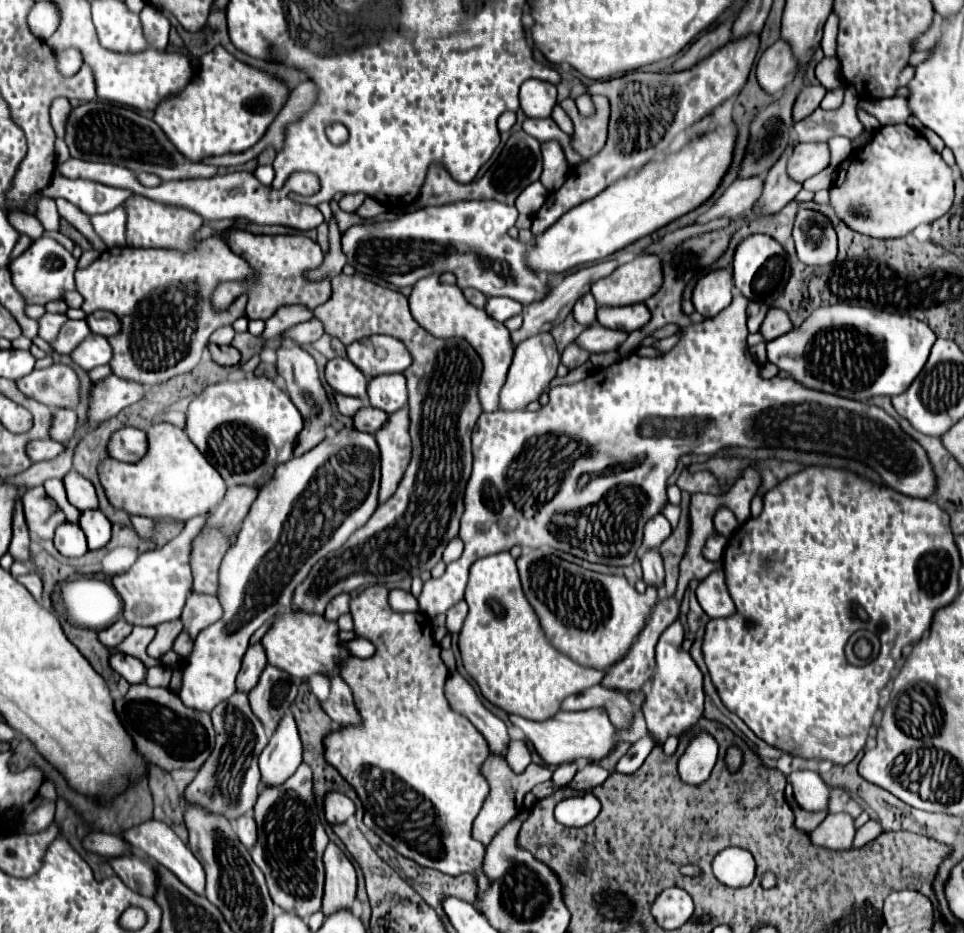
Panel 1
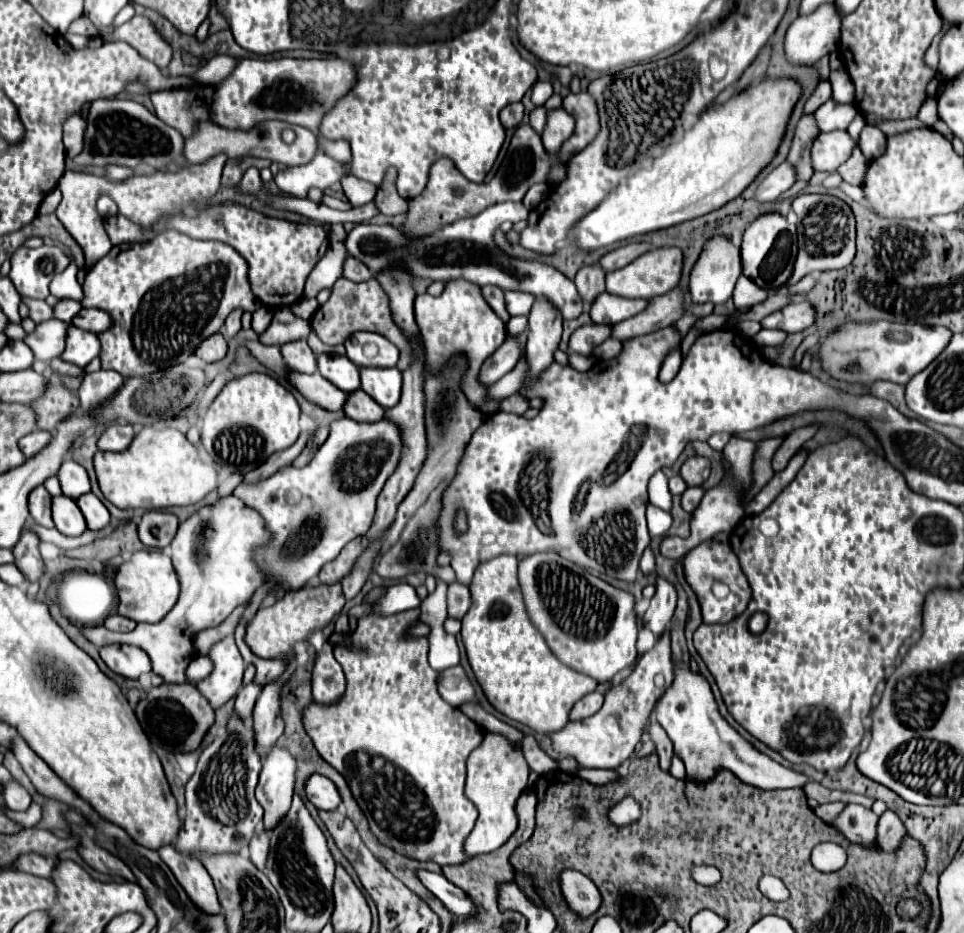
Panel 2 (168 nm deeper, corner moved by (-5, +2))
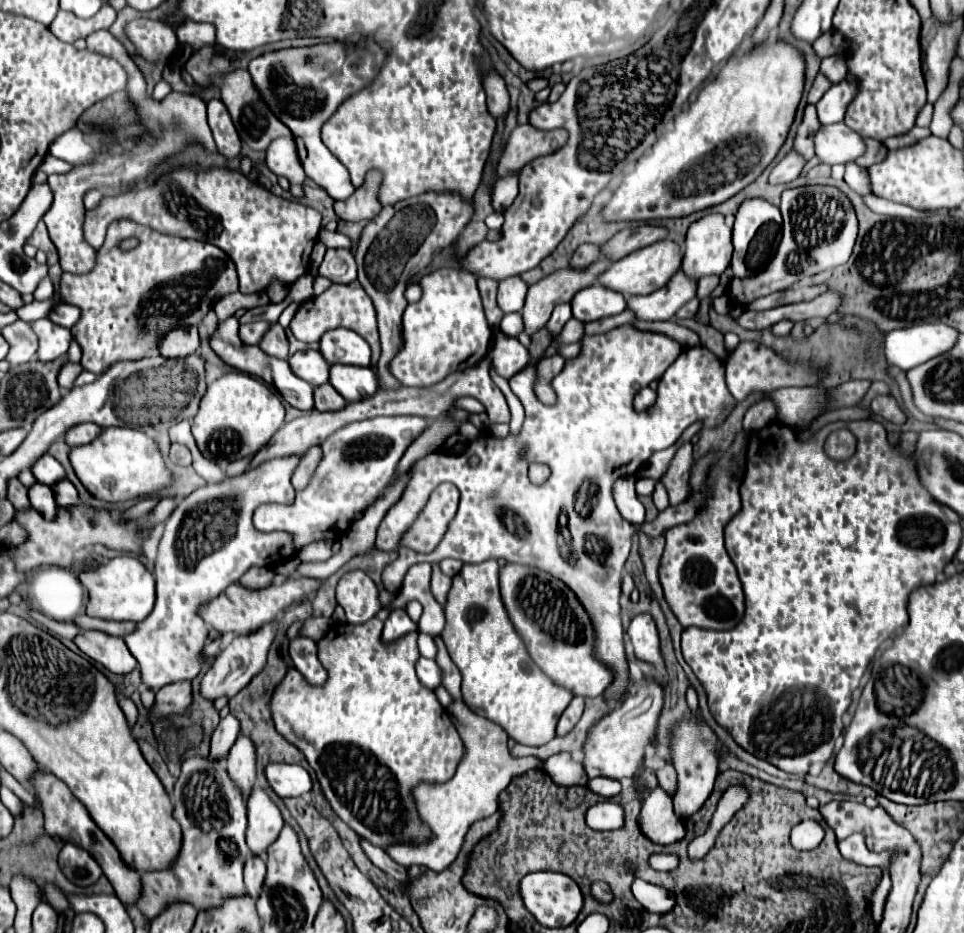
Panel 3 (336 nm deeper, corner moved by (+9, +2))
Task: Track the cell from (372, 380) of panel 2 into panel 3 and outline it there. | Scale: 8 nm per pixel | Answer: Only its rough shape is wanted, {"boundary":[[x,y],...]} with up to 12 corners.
{"boundary":[[363,366],[329,368],[329,384],[347,402],[379,388]]}

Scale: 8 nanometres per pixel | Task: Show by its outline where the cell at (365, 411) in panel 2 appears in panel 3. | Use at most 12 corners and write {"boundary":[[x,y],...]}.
{"boundary":[[329,384],[313,392],[319,412],[341,410],[347,402]]}

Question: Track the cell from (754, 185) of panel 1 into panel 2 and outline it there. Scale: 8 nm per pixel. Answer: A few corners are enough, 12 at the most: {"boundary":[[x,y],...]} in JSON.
{"boundary":[[783,162],[755,190],[757,202],[771,202],[791,188],[795,172]]}

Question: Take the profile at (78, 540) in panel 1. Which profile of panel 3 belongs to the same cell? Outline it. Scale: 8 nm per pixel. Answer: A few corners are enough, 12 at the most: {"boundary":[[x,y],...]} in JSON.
{"boundary":[[35,482],[29,492],[31,506],[53,518],[57,502],[53,490]]}

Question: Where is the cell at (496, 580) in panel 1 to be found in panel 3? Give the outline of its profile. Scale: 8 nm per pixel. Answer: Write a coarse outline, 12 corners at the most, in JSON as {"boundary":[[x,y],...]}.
{"boundary":[[497,560],[465,564],[441,638],[463,702],[525,746],[573,694],[529,658]]}

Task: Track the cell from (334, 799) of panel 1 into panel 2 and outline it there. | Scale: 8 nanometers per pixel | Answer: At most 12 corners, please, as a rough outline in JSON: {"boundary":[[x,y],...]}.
{"boundary":[[319,774],[307,780],[307,798],[319,810],[343,800],[337,786]]}

